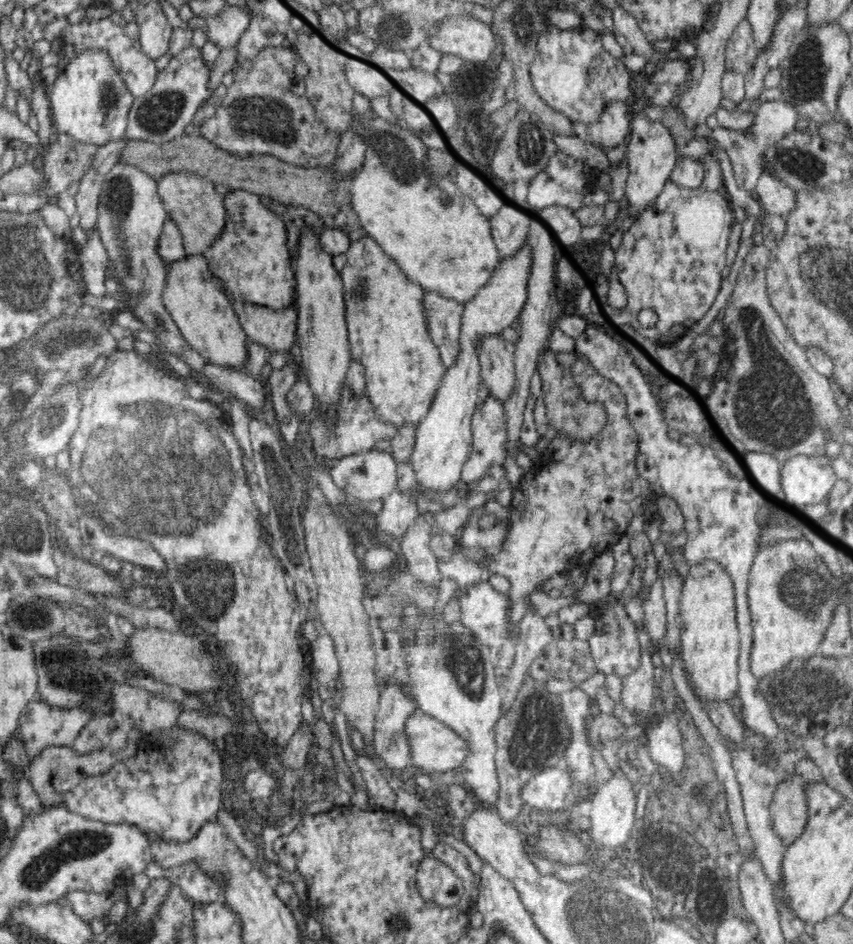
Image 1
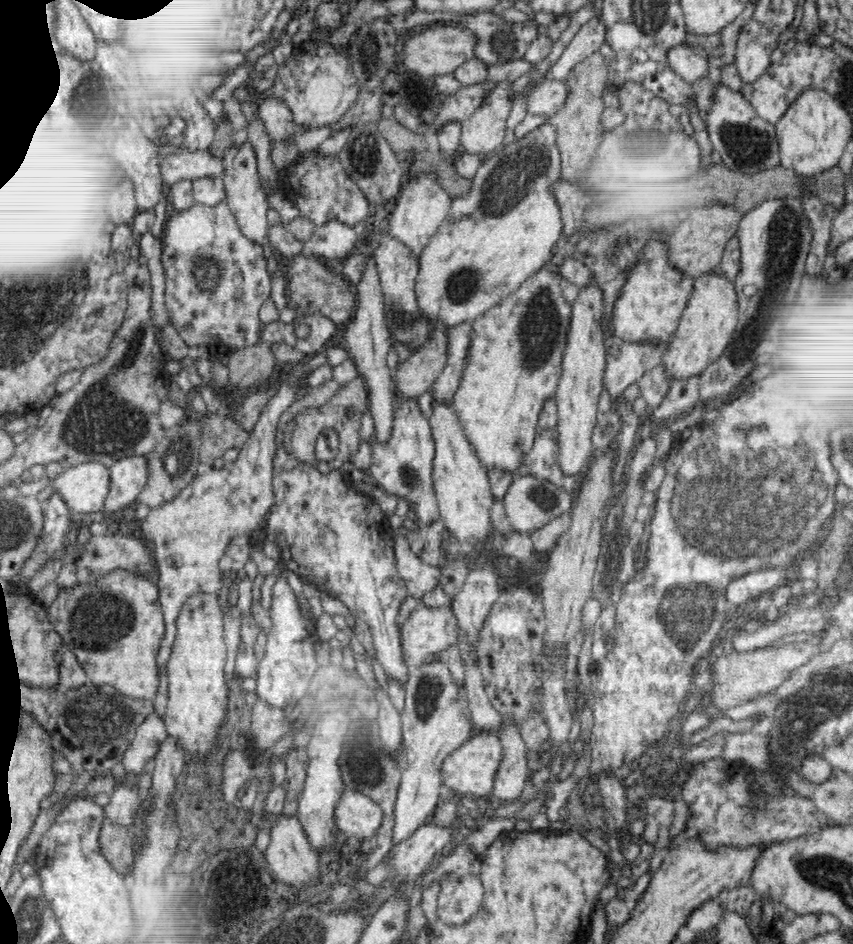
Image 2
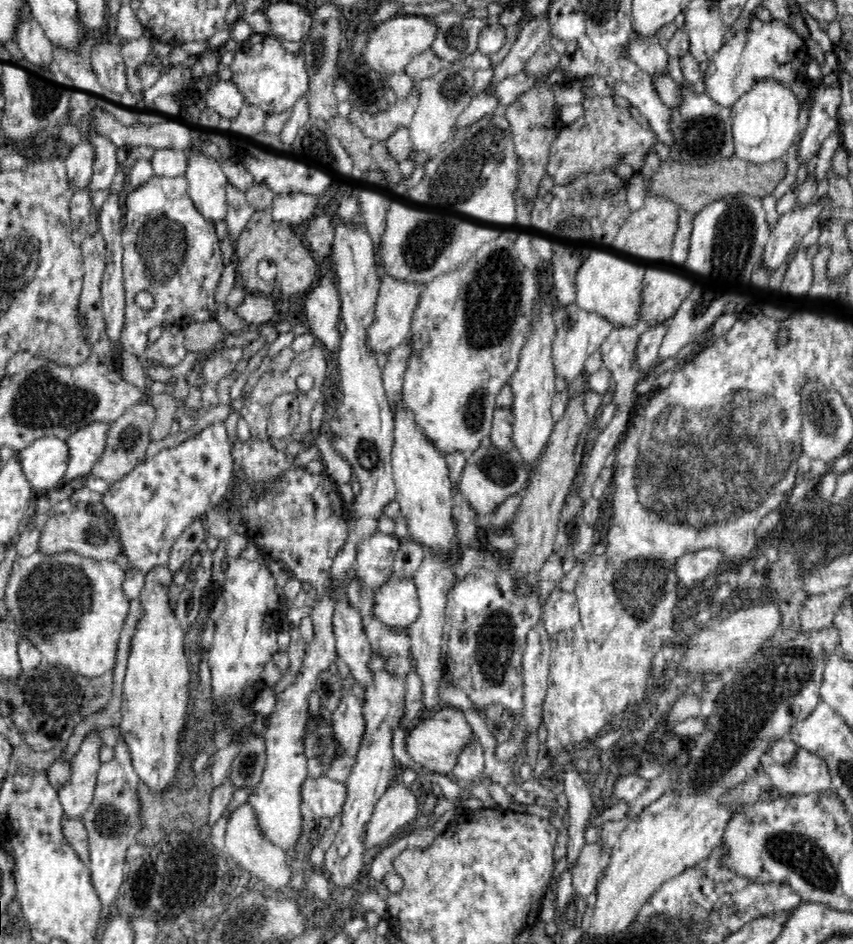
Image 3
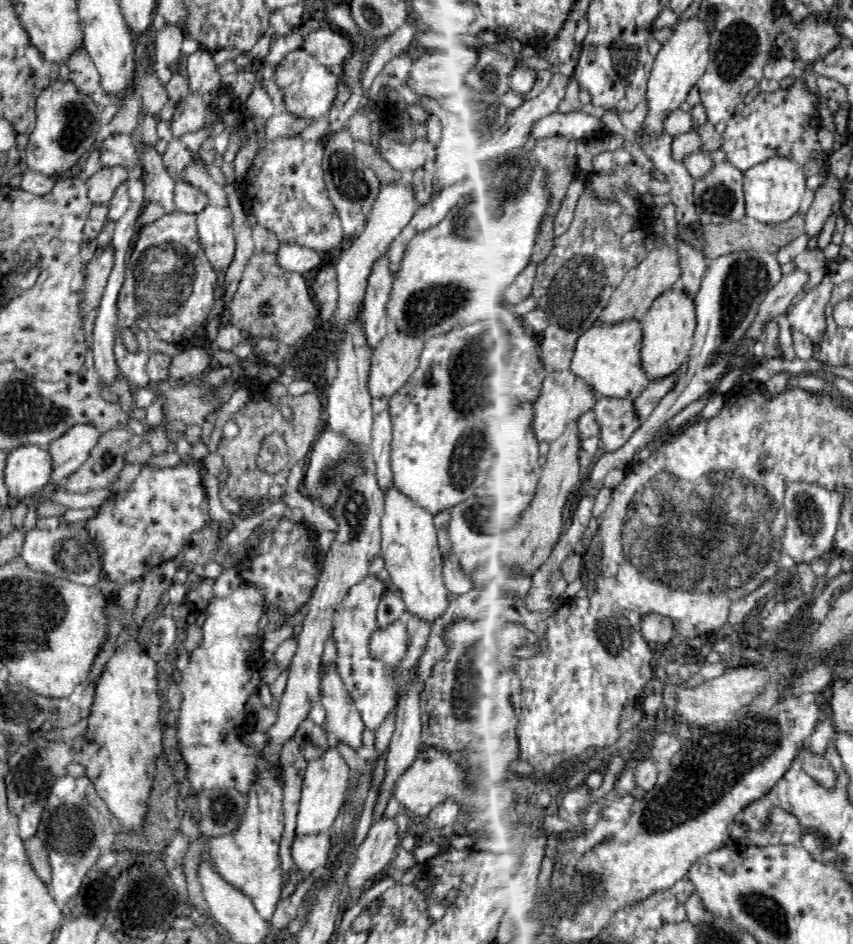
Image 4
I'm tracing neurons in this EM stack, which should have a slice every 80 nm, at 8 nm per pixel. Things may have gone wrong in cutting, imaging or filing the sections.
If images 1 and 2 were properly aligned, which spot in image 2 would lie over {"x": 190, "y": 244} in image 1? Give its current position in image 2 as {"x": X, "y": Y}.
{"x": 713, "y": 271}

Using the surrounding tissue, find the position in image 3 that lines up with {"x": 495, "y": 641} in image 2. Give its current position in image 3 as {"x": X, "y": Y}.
{"x": 453, "y": 613}

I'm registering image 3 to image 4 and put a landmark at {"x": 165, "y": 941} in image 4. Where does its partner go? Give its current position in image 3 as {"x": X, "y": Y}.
{"x": 207, "y": 915}

